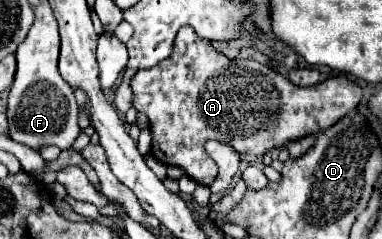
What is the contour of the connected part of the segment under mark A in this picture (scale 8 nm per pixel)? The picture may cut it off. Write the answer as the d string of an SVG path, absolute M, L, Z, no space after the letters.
M184 25L178 31L170 59L164 59L162 63L146 71L138 71L138 75L132 77L130 85L134 91L134 109L144 113L150 121L152 155L160 163L182 167L186 175L200 185L210 185L218 175L216 161L208 157L204 151L204 143L208 139L216 139L220 143L232 145L240 155L246 153L246 155L262 157L264 153L276 147L286 147L290 141L298 141L306 135L316 135L320 131L326 131L328 127L338 123L346 113L356 109L362 97L360 87L342 75L330 77L310 87L296 87L268 65L262 65L254 59L240 59L240 57L230 59L218 53L212 47L212 43L208 39L198 37L190 25Z

